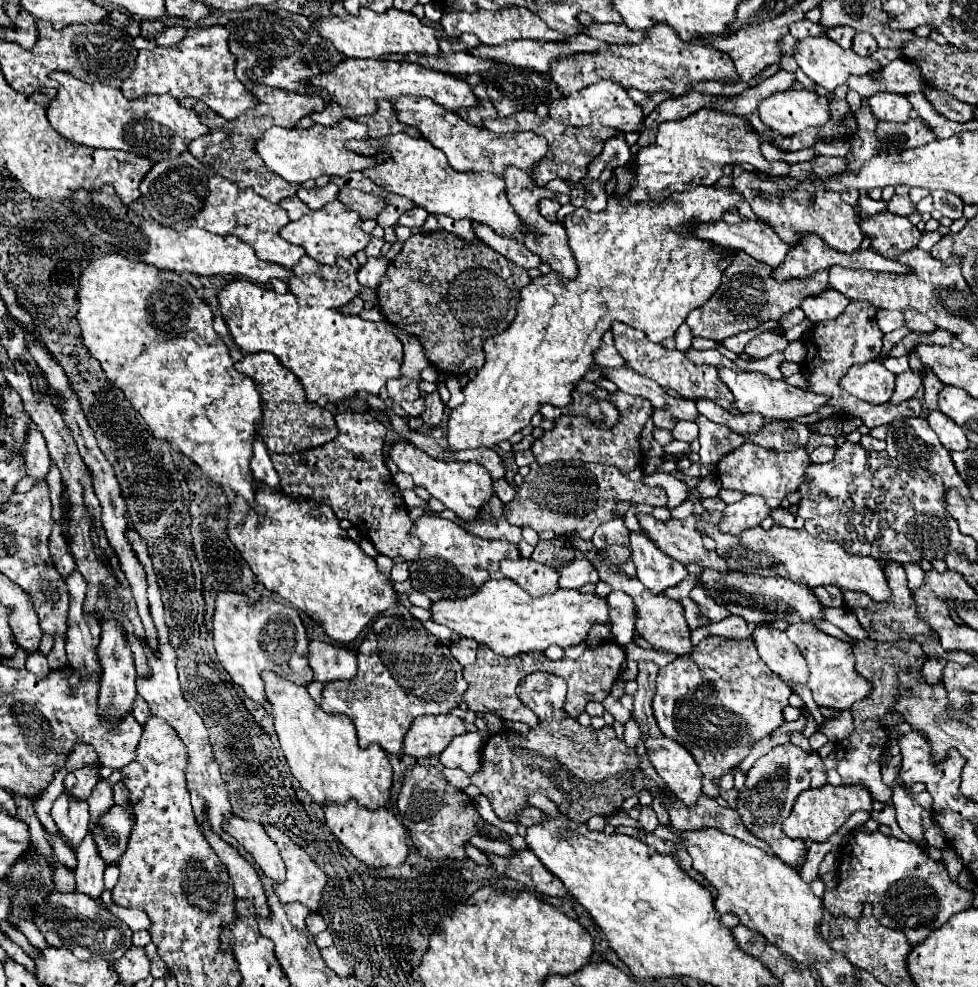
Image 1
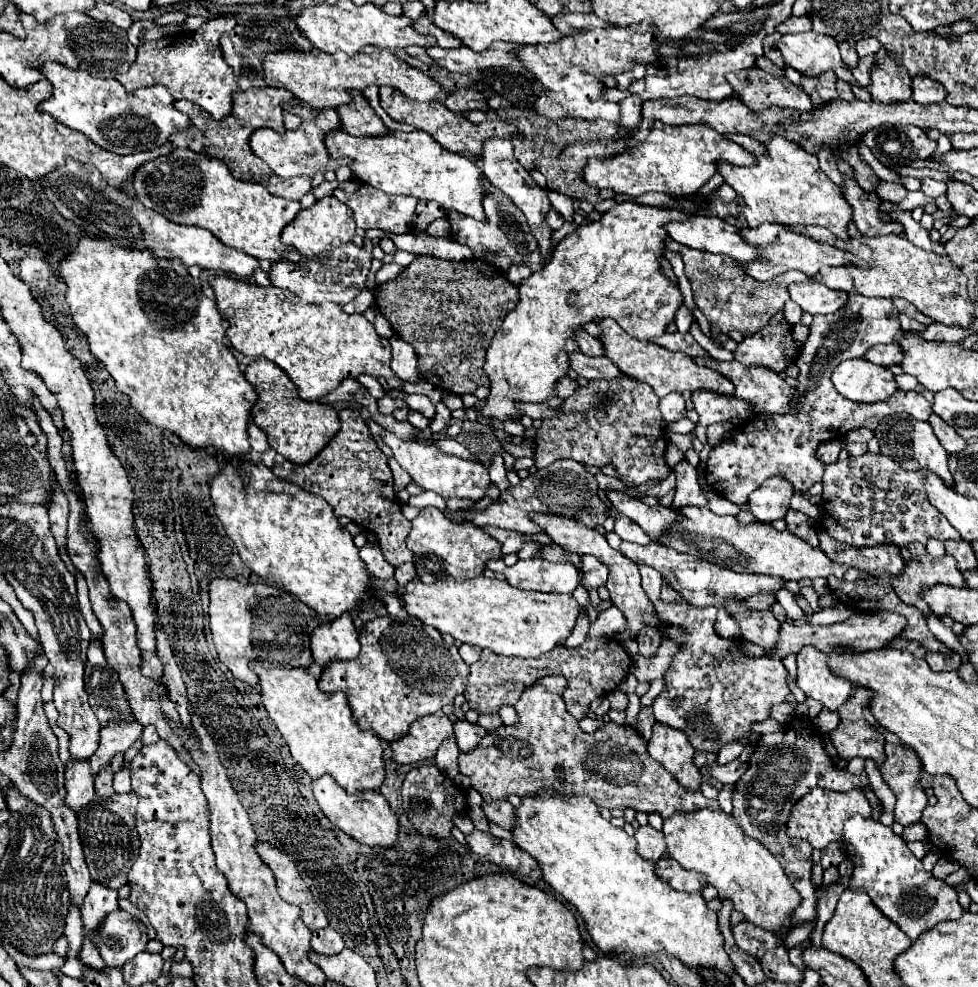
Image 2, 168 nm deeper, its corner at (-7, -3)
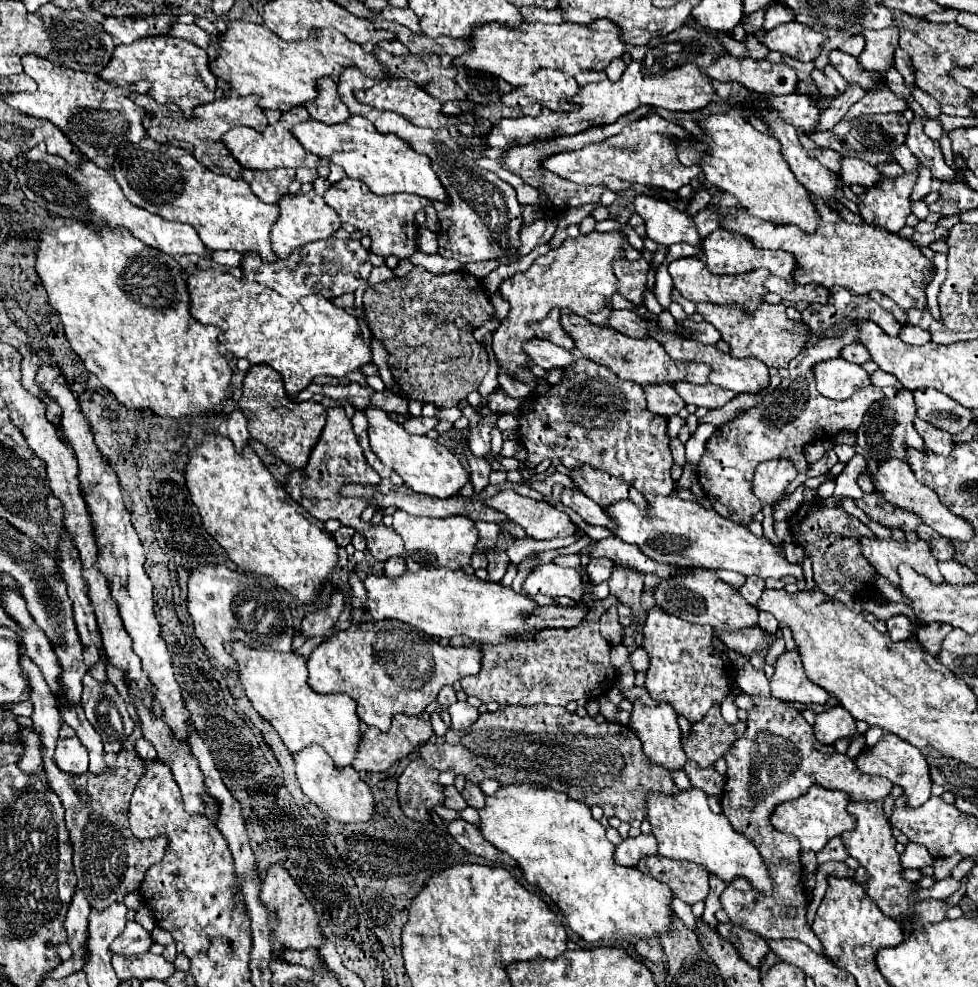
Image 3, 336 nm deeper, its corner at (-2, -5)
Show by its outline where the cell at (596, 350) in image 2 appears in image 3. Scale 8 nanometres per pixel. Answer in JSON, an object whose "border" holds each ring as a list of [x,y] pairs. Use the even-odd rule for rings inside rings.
{"border":[[[552,309],[550,315],[548,315],[544,321],[536,323],[536,325],[534,325],[534,331],[536,331],[536,337],[538,337],[538,339],[548,339],[548,341],[552,341],[554,345],[564,347],[564,349],[568,349],[568,351],[576,347],[576,345],[574,345],[574,339],[562,329],[560,311],[558,311],[558,309]]]}

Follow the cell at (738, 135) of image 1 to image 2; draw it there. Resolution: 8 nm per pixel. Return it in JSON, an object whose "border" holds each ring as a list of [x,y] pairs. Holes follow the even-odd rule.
{"border":[[[653,123],[649,137],[635,149],[617,153],[607,159],[587,159],[581,177],[587,185],[597,189],[613,189],[637,197],[647,191],[659,191],[679,197],[695,195],[709,177],[717,173],[717,161],[725,159],[731,165],[751,165],[753,155],[741,145],[731,143],[709,127],[695,125],[665,125]]]}

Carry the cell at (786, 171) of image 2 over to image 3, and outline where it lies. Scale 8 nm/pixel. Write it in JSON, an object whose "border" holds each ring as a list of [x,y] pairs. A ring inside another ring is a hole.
{"border":[[[738,109],[710,115],[700,127],[704,129],[704,137],[698,143],[678,143],[678,159],[682,165],[692,165],[692,159],[696,159],[694,163],[700,163],[704,177],[720,191],[734,195],[746,213],[770,223],[796,225],[806,233],[814,233],[820,221],[818,207],[812,203],[806,187],[800,185],[786,165],[774,137],[756,131]]]}

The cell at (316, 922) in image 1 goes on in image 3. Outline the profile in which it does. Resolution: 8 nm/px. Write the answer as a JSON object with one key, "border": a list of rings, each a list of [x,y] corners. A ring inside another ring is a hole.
{"border":[[[282,865],[268,867],[268,873],[260,887],[260,899],[268,909],[276,911],[276,917],[278,917],[278,927],[274,927],[276,941],[280,941],[288,949],[296,949],[296,951],[300,951],[304,947],[320,947],[322,945],[322,937],[318,933],[320,931],[318,915],[316,915],[314,907],[310,905],[310,901],[306,899],[306,895],[300,891],[298,883],[290,877],[290,873]]]}

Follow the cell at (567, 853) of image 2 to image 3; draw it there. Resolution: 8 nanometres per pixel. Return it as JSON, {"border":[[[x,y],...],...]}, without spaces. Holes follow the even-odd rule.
{"border":[[[502,785],[500,791],[494,795],[494,797],[486,797],[486,807],[480,809],[480,831],[482,835],[494,845],[498,847],[500,851],[508,853],[512,859],[518,861],[526,881],[530,885],[536,885],[542,893],[546,893],[558,907],[560,911],[564,913],[570,929],[574,933],[578,933],[586,943],[604,943],[608,939],[658,939],[662,933],[670,933],[670,925],[672,925],[672,899],[674,899],[674,893],[670,893],[668,885],[662,885],[660,881],[654,881],[652,877],[646,877],[642,871],[638,871],[636,867],[624,867],[624,865],[618,865],[614,863],[614,849],[616,845],[612,845],[608,839],[606,839],[606,829],[592,817],[590,813],[590,807],[586,807],[586,803],[582,801],[574,801],[570,799],[566,793],[554,791],[549,787],[540,787],[540,789],[534,789],[532,785]]]}

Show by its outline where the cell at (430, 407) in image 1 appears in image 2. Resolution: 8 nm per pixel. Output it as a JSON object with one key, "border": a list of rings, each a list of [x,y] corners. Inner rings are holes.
{"border":[[[403,395],[403,401],[407,403],[409,409],[419,411],[427,419],[435,417],[435,405],[429,401],[429,397],[425,397],[425,395]]]}

